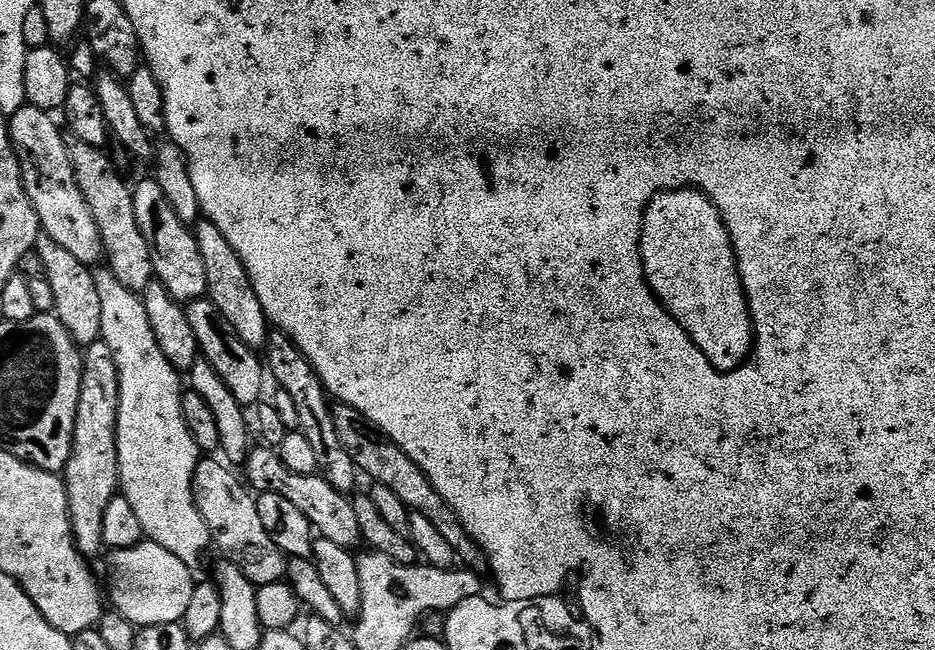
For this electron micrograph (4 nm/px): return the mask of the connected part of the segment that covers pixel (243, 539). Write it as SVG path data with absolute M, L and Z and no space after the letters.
M216 458L201 459L196 465L192 478L192 497L198 506L198 514L202 514L202 522L206 522L210 530L214 548L224 555L221 557L227 563L238 566L238 570L242 570L251 584L281 583L286 576L286 557L278 550L278 546L274 546L270 534L266 534L262 527L256 496L237 473L237 477L232 473L235 471L227 463L212 459Z

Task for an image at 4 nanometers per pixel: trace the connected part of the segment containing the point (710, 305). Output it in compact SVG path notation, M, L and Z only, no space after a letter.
M692 186L659 192L644 210L644 220L640 223L639 255L644 279L648 281L657 300L696 343L708 363L718 372L737 371L754 347L752 316L748 313L748 300L740 285L736 255L732 253L724 217L712 205L712 201Z

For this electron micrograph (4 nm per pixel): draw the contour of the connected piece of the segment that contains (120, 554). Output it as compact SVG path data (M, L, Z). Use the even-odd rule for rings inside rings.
M149 540L108 554L106 592L111 607L137 628L179 623L196 585L191 567L170 550ZM109 592L109 593L108 593Z

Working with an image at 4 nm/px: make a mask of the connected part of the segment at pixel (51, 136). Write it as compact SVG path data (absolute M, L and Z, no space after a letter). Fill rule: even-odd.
M31 106L22 107L9 119L8 136L20 163L28 201L38 214L43 235L54 238L54 242L58 242L62 250L74 254L78 262L96 266L104 255L98 226L94 226L90 206L86 206L86 198L82 198L82 190L78 190L78 182L74 178L74 170L64 145L65 133L61 125L56 125L52 119L49 113L42 110Z

